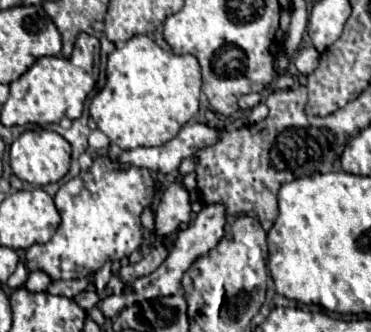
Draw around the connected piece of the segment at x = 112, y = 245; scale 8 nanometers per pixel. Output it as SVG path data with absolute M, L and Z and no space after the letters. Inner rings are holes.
M110 156L94 158L92 166L68 180L54 196L62 216L54 238L48 244L34 244L26 252L30 272L46 272L52 280L80 280L98 272L106 262L130 256L144 242L140 216L154 202L154 178L140 166L122 168Z

